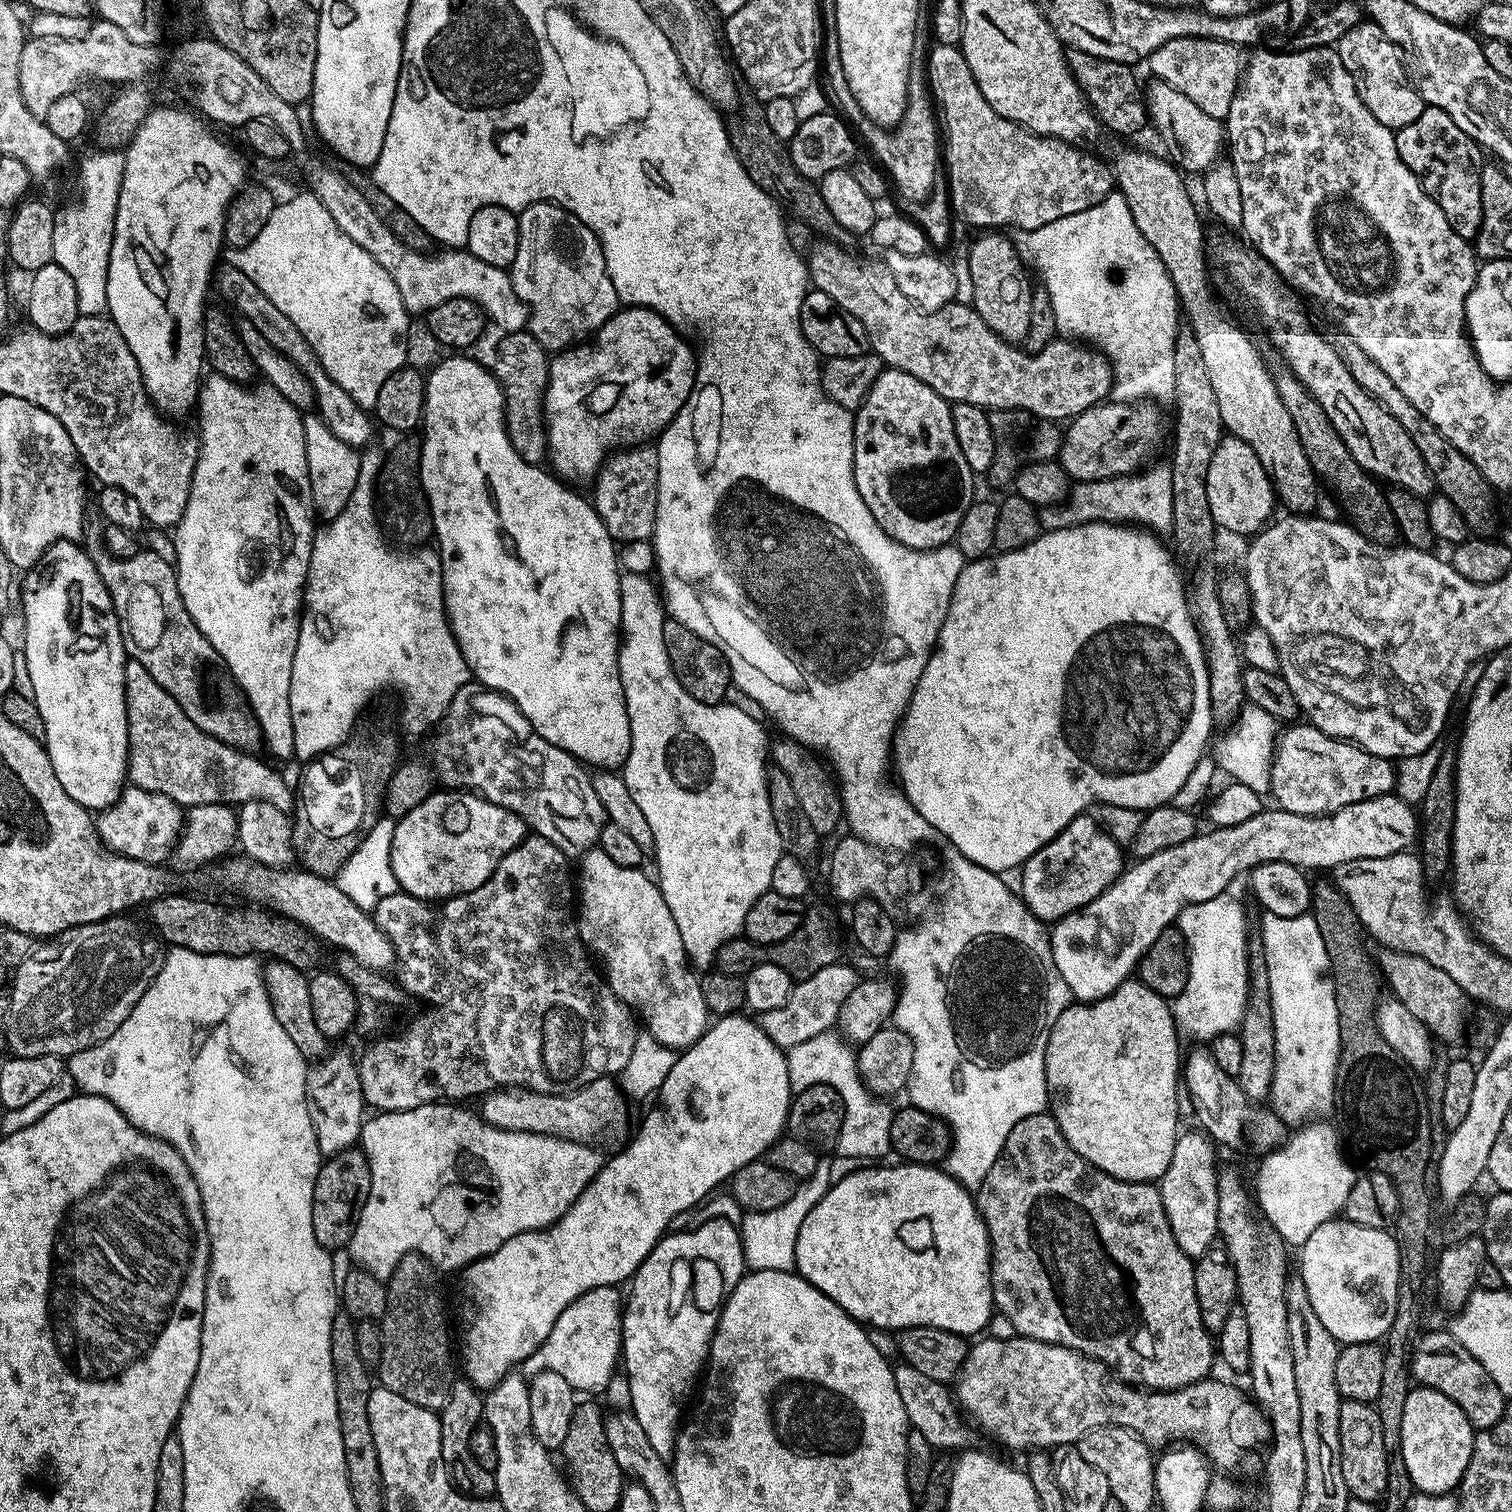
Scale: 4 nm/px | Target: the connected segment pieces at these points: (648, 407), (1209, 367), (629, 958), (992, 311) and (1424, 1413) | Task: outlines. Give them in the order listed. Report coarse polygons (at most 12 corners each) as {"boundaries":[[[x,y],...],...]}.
{"boundaries":[[[624,306],[551,357],[548,455],[591,481],[659,437],[696,387],[693,345]],[[1132,148],[1111,161],[1154,246],[1218,398],[1289,513],[1318,477],[1269,361],[1220,309],[1181,169]],[[599,846],[579,857],[578,927],[659,1044],[709,1027],[659,883]],[[1000,230],[966,249],[971,307],[1007,344],[1029,329],[1034,284]],[[1416,1386],[1402,1457],[1416,1492],[1459,1489],[1472,1424],[1446,1394]]]}

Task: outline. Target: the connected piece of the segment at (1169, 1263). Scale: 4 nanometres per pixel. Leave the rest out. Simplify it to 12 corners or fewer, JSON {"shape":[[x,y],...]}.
{"shape":[[1021,1116],[974,1199],[1015,1335],[1209,1379],[1155,1183]]}

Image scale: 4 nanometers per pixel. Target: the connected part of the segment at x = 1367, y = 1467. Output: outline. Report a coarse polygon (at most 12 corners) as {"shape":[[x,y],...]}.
{"shape":[[1341,1399],[1338,1430],[1349,1497],[1371,1504],[1387,1490],[1382,1418]]}

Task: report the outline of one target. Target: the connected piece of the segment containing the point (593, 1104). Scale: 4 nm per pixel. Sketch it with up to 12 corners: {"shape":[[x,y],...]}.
{"shape":[[612,1076],[542,1094],[493,1090],[478,1115],[507,1132],[579,1144],[628,1128]]}

